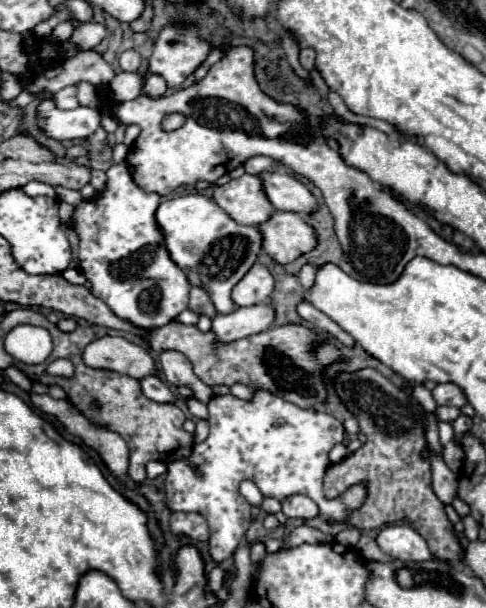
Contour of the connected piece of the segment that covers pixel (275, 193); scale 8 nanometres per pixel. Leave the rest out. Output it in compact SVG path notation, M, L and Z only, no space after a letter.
M264 172L260 176L264 180L266 196L276 210L314 214L320 208L316 196L294 176L284 172L272 172L272 174Z

